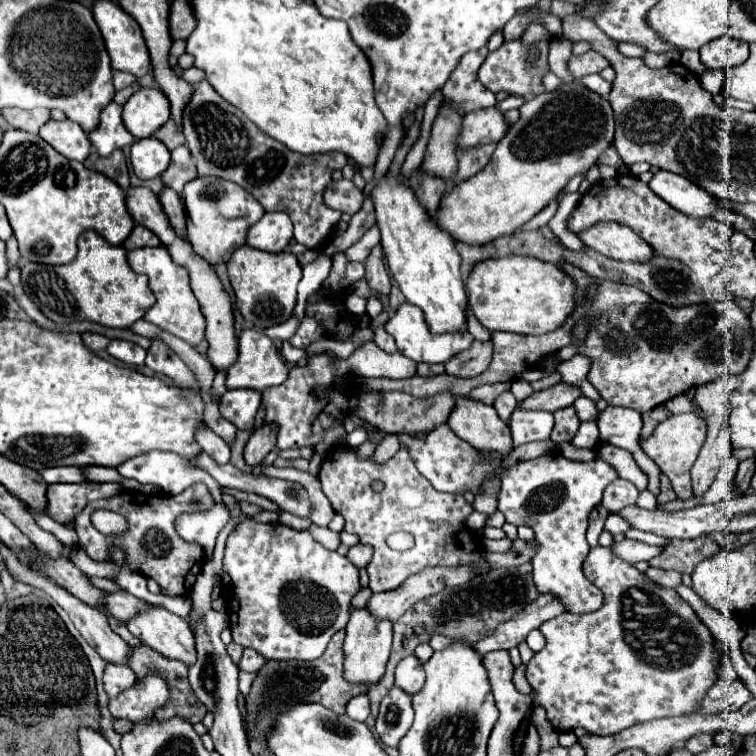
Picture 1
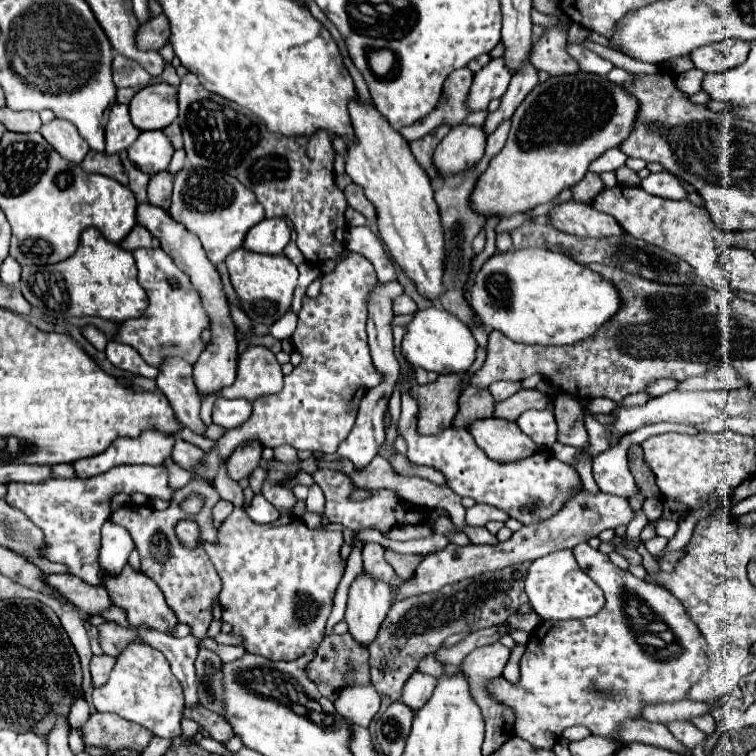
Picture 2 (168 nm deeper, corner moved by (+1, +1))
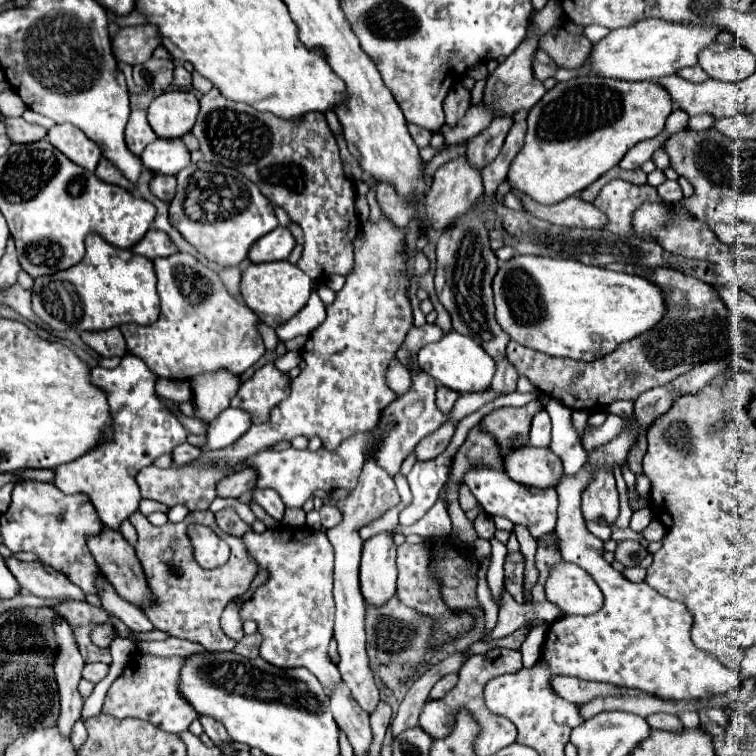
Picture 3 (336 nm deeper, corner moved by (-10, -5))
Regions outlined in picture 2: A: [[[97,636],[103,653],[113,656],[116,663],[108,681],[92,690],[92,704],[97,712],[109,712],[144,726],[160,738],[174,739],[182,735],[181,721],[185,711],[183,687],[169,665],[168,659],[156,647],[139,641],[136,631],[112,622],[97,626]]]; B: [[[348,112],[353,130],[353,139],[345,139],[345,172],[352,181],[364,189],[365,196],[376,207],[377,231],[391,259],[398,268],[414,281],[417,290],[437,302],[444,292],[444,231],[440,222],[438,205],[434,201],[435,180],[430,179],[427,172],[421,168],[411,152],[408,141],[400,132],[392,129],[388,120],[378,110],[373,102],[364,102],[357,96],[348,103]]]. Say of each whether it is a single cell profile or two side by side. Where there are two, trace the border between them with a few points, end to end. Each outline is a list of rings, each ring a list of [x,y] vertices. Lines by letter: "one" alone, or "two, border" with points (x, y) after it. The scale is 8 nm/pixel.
A: two, border (138, 641), (132, 640), (115, 657)
B: one

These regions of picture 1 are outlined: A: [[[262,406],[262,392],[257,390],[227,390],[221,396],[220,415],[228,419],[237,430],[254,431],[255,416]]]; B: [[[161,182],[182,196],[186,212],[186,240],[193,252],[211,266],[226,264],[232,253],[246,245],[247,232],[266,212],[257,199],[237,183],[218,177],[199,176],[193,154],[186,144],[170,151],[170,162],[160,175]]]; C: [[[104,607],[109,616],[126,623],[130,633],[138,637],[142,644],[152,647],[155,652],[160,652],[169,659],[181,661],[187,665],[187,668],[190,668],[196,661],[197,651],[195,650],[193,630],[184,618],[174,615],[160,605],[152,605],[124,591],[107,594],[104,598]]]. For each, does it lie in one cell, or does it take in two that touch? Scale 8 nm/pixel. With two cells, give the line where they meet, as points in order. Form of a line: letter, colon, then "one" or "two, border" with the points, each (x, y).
A: one
B: two, border (198, 176), (190, 179), (184, 185), (181, 189), (182, 195)
C: two, border (154, 606), (147, 611), (134, 615), (126, 623)

